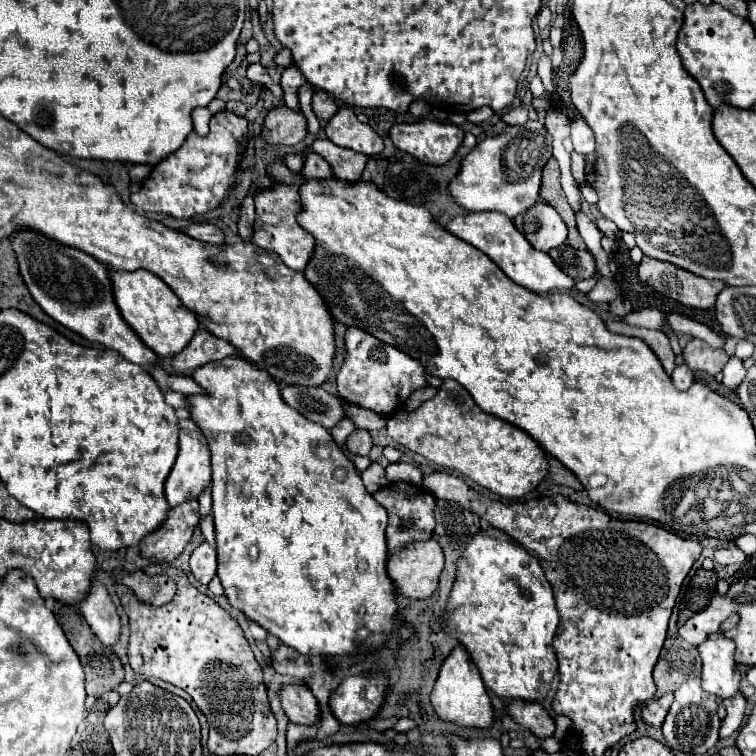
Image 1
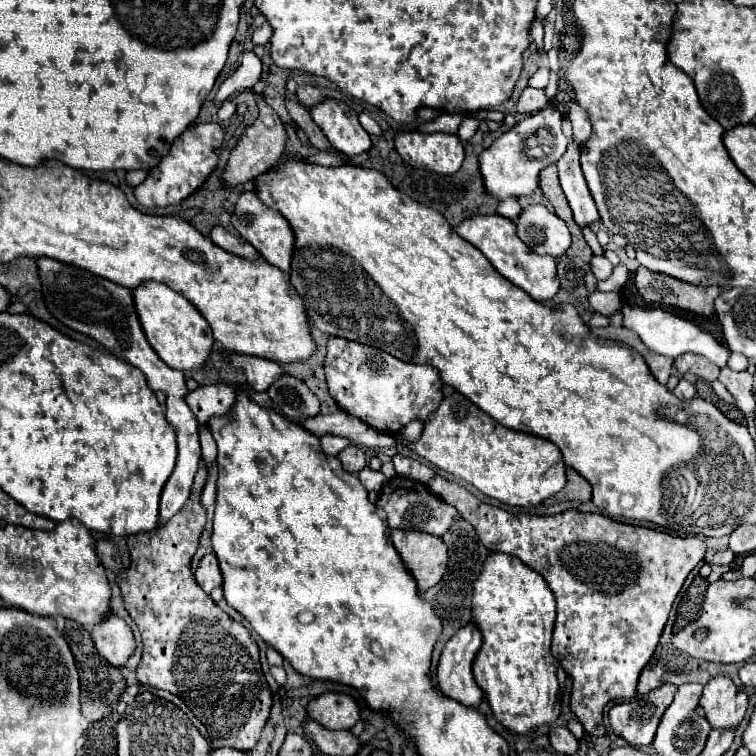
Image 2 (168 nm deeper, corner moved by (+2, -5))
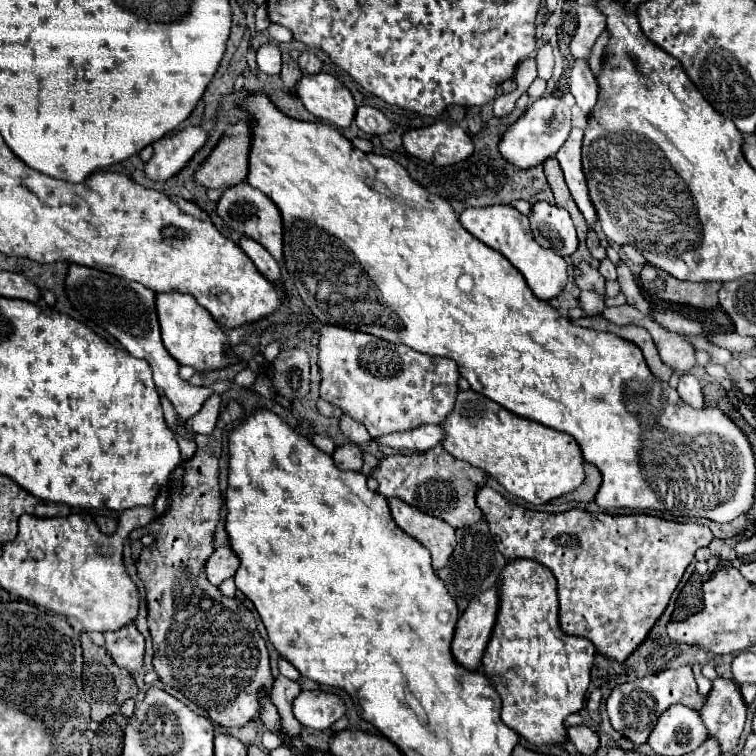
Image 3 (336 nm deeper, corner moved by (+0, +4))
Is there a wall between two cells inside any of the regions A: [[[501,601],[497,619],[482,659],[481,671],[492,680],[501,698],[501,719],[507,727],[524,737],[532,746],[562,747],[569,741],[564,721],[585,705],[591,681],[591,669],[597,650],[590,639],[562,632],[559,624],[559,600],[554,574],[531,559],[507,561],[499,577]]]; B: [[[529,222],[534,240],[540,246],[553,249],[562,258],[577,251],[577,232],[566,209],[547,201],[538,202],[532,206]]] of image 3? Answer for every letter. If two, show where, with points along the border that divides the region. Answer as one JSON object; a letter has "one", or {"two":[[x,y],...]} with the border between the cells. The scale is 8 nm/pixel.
{"A":"one","B":"one"}

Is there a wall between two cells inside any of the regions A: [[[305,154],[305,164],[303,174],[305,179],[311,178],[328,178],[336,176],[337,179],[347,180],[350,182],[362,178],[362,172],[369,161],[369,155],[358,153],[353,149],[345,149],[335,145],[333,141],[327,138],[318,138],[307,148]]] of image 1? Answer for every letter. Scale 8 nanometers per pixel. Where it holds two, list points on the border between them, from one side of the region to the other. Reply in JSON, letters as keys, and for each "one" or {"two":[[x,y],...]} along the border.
{"A":{"two":[[306,151],[314,150],[317,152],[327,162],[333,175]]}}

